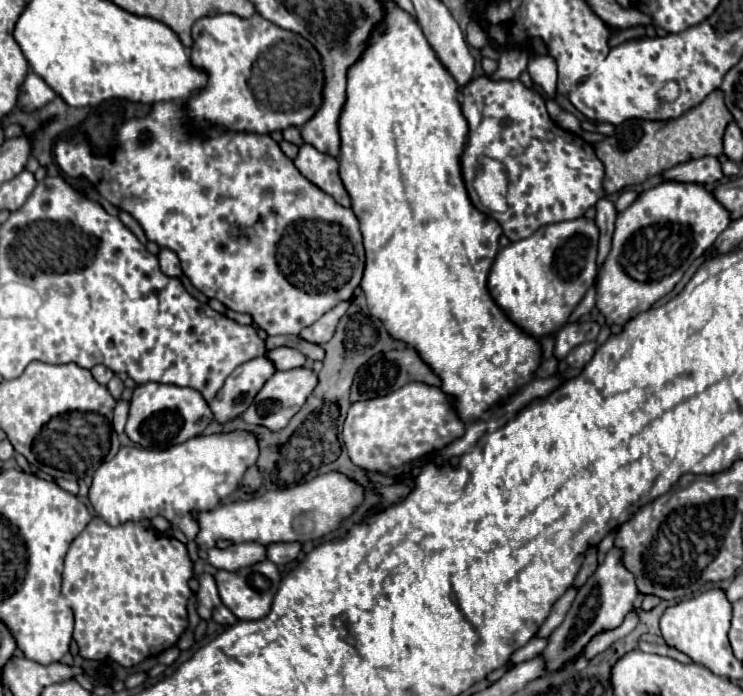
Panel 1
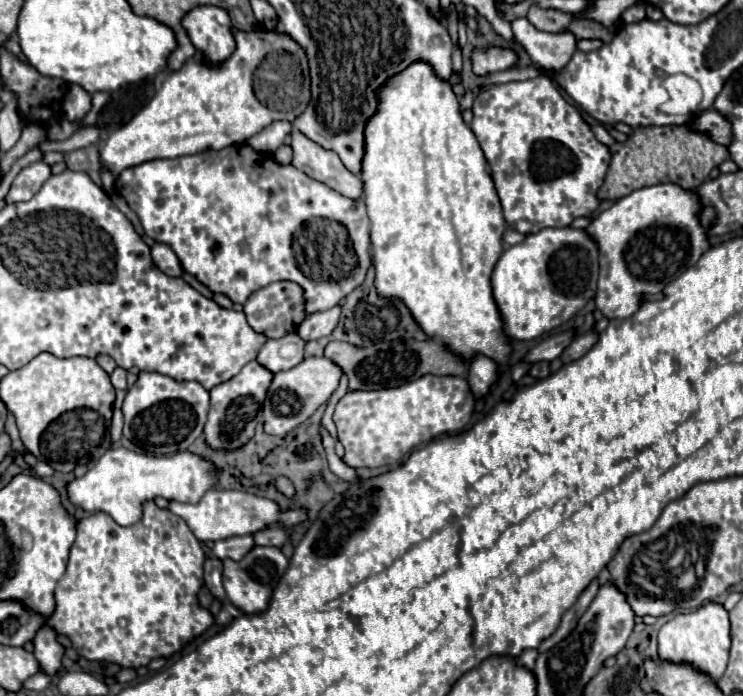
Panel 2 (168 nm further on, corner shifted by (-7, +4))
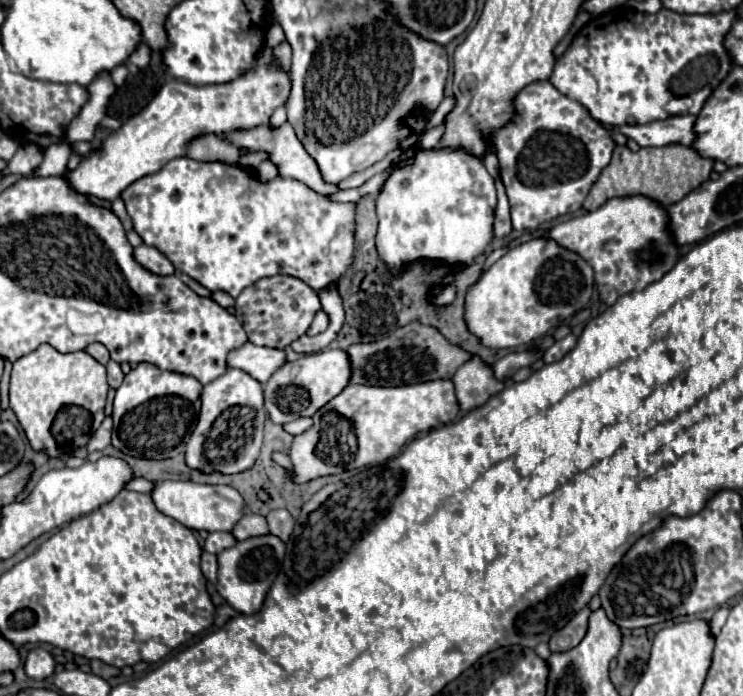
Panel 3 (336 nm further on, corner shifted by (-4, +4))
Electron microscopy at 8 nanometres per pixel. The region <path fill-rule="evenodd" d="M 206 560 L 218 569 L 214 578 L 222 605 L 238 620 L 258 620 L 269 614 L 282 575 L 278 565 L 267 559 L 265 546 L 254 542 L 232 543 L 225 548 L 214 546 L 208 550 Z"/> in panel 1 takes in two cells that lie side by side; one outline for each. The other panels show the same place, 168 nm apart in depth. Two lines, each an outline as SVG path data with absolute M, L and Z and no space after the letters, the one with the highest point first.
M254 542L232 543L225 548L214 546L208 550L206 558L215 569L224 571L238 571L265 559L265 546Z
M265 559L264 562L242 567L238 571L218 570L214 578L222 605L225 605L238 620L258 620L266 617L281 584L282 575L277 567L273 561Z

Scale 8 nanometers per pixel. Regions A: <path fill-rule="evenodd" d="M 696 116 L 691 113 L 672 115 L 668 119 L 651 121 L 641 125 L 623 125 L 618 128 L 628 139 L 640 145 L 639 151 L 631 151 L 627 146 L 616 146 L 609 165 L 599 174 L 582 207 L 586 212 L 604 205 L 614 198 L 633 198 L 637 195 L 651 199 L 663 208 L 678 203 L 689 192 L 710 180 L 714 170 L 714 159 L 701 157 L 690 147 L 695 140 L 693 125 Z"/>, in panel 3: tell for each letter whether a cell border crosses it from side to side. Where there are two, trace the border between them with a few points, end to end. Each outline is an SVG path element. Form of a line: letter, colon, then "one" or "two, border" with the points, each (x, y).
A: two, border (689, 146), (671, 143), (663, 146), (645, 146), (641, 148)

